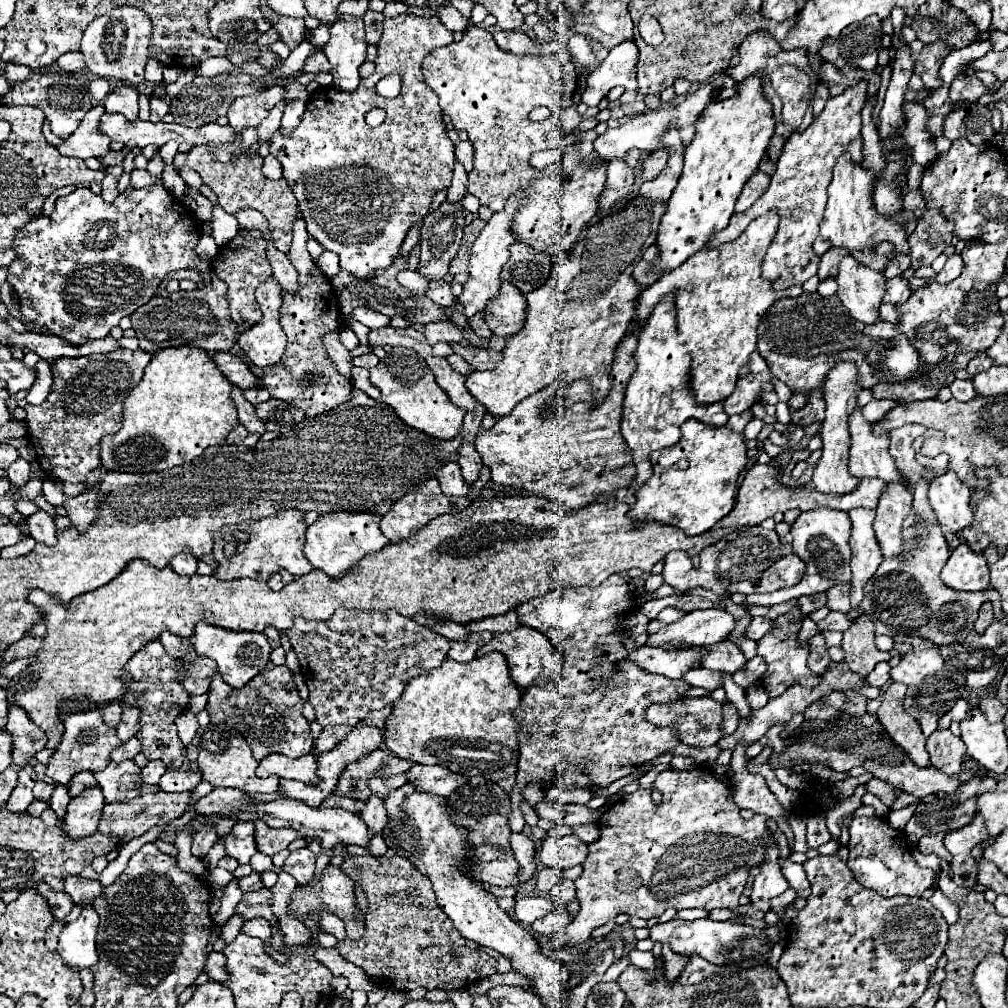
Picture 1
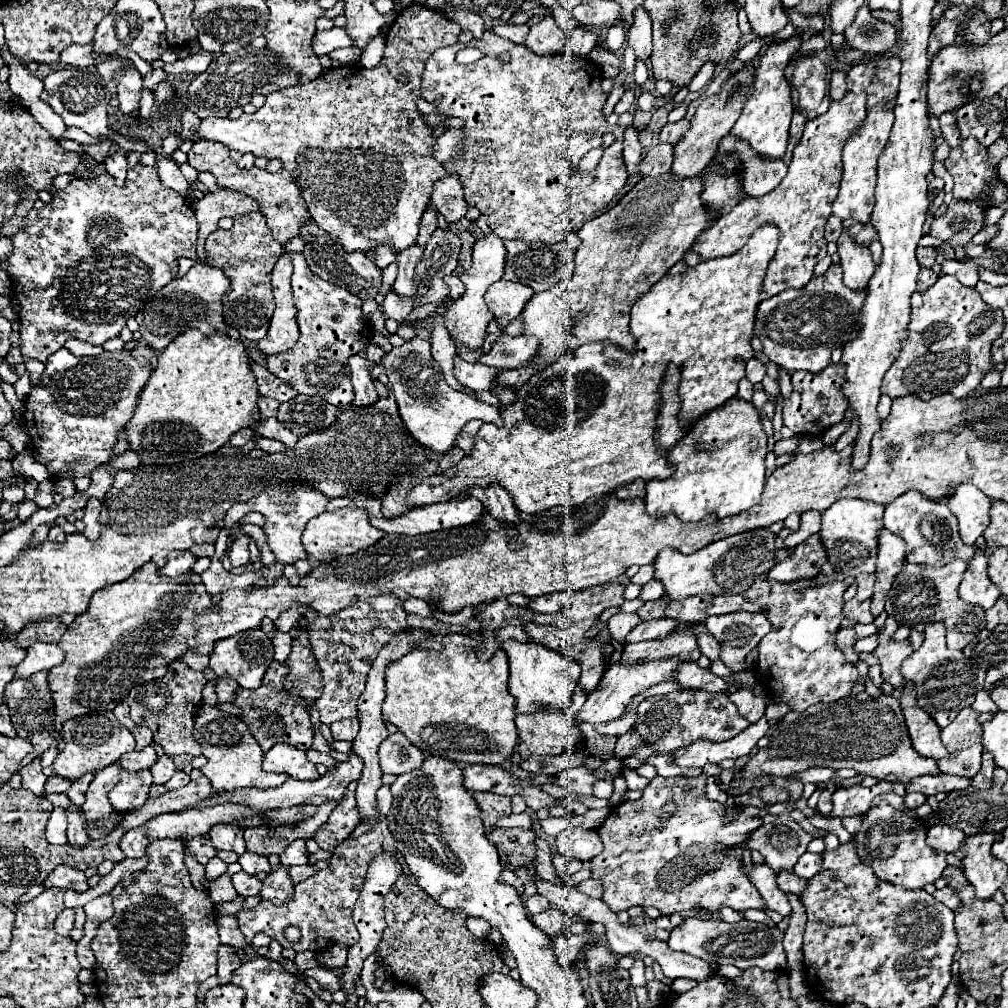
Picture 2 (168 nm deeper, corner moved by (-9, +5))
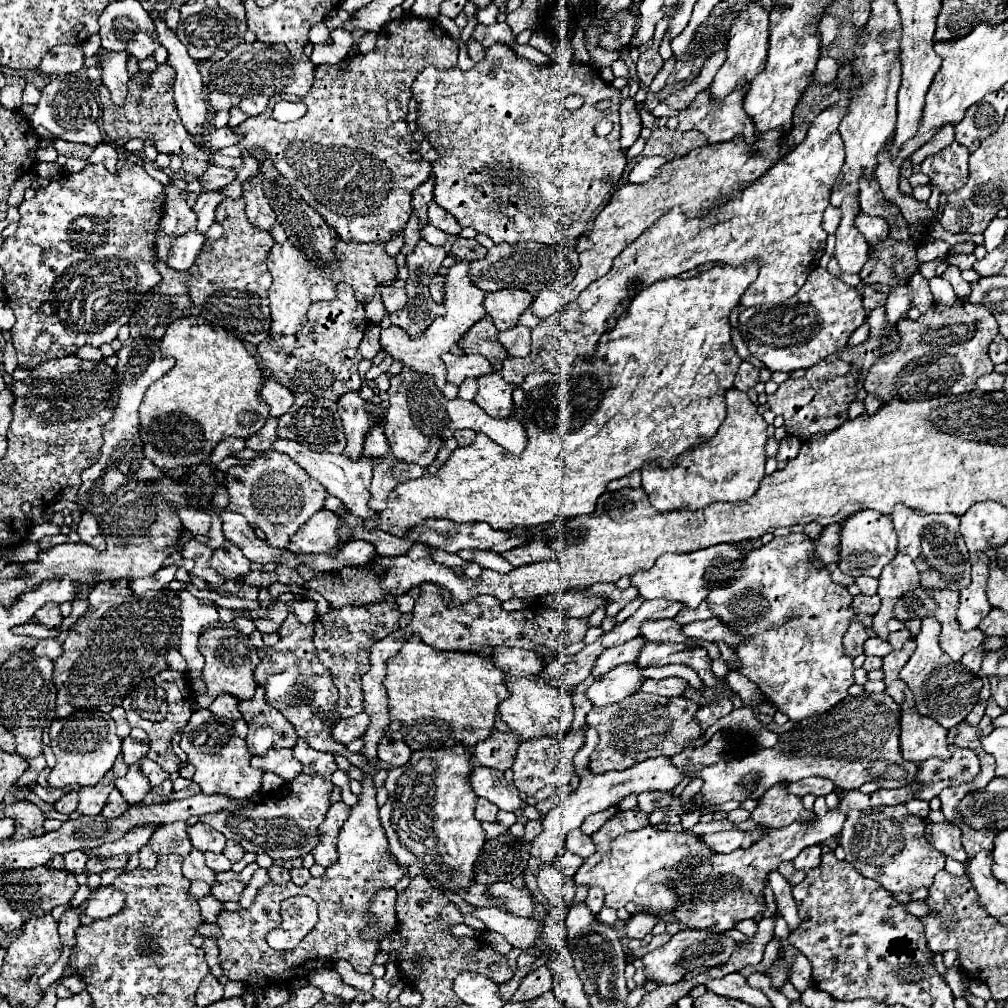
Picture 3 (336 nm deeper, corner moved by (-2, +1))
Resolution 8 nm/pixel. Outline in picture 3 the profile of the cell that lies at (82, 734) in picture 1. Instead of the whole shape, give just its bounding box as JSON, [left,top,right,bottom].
[48,710,120,788]

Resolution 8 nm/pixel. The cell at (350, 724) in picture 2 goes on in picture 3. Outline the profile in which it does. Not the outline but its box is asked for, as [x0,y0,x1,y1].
[332,714,368,744]

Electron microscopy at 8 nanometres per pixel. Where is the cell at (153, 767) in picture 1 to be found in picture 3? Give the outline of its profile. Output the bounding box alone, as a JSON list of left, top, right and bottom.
[140,758,170,786]

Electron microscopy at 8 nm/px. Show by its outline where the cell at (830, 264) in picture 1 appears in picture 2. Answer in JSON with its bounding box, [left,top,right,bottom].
[849,222,877,246]

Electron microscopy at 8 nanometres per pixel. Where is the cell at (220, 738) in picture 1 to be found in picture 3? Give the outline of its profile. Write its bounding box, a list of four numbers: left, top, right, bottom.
[180,710,264,800]

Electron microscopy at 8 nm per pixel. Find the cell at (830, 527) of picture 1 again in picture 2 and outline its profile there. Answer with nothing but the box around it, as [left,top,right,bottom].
[821,500,885,576]

